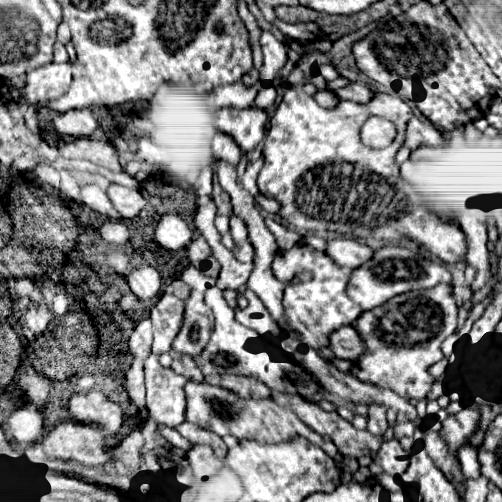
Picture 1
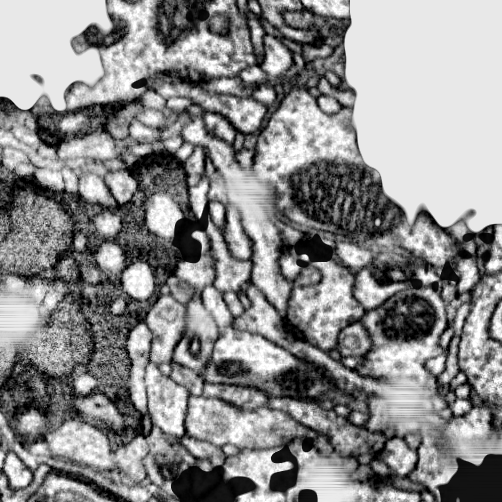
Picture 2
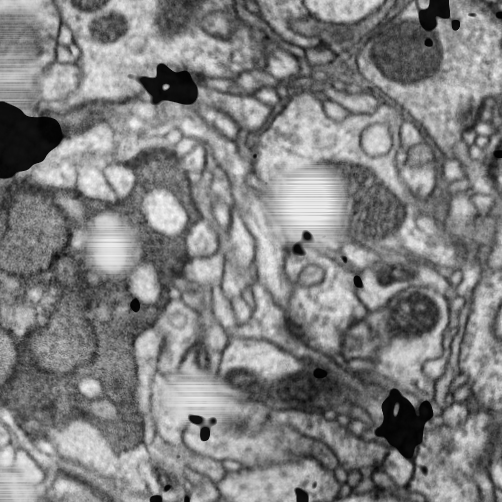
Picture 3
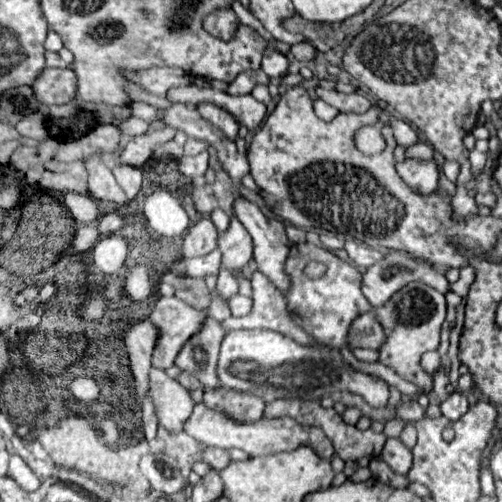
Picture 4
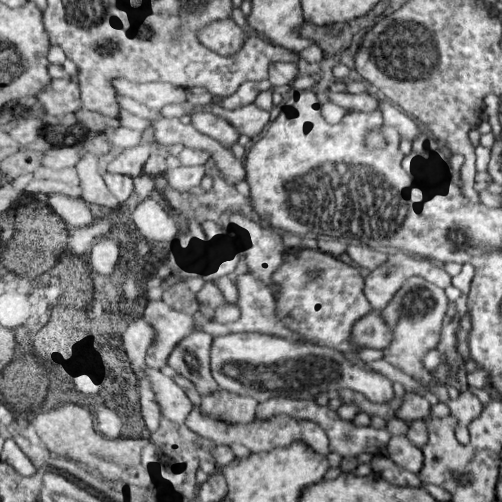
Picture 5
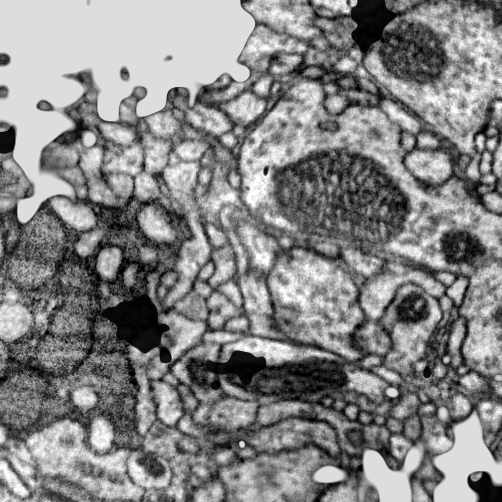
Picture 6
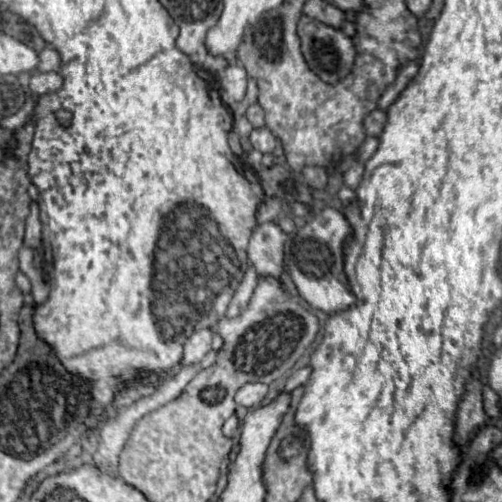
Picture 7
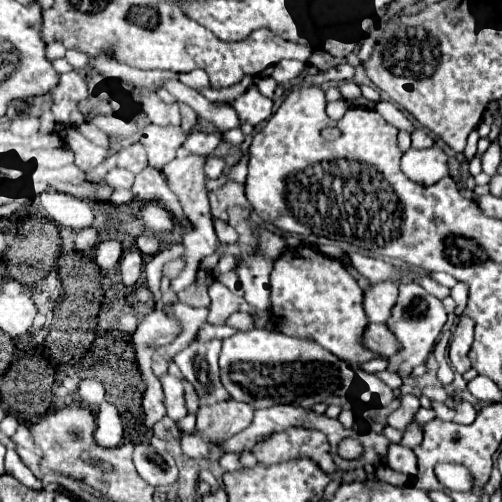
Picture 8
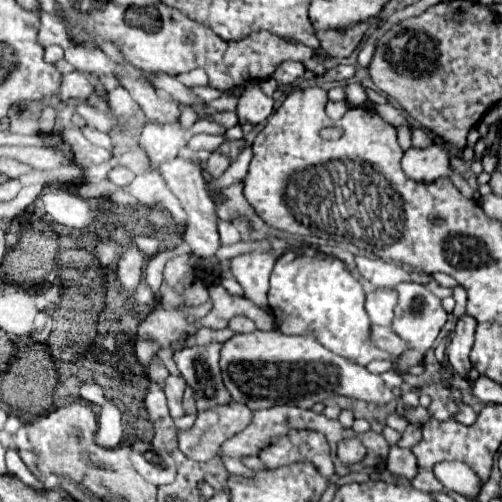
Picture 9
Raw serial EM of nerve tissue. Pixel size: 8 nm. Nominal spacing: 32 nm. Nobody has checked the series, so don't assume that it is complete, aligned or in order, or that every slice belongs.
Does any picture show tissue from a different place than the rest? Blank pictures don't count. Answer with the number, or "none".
7

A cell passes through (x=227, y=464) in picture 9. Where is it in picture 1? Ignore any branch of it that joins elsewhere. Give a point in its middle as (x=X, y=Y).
(x=195, y=435)

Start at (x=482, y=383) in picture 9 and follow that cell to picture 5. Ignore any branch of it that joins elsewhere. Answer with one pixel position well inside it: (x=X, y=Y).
(x=478, y=380)

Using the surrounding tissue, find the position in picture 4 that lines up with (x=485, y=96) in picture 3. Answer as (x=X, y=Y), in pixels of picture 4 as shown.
(x=482, y=99)

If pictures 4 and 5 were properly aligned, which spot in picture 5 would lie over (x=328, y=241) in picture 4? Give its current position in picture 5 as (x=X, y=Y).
(x=328, y=245)

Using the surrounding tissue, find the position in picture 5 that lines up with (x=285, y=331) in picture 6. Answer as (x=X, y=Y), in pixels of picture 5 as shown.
(x=283, y=325)

